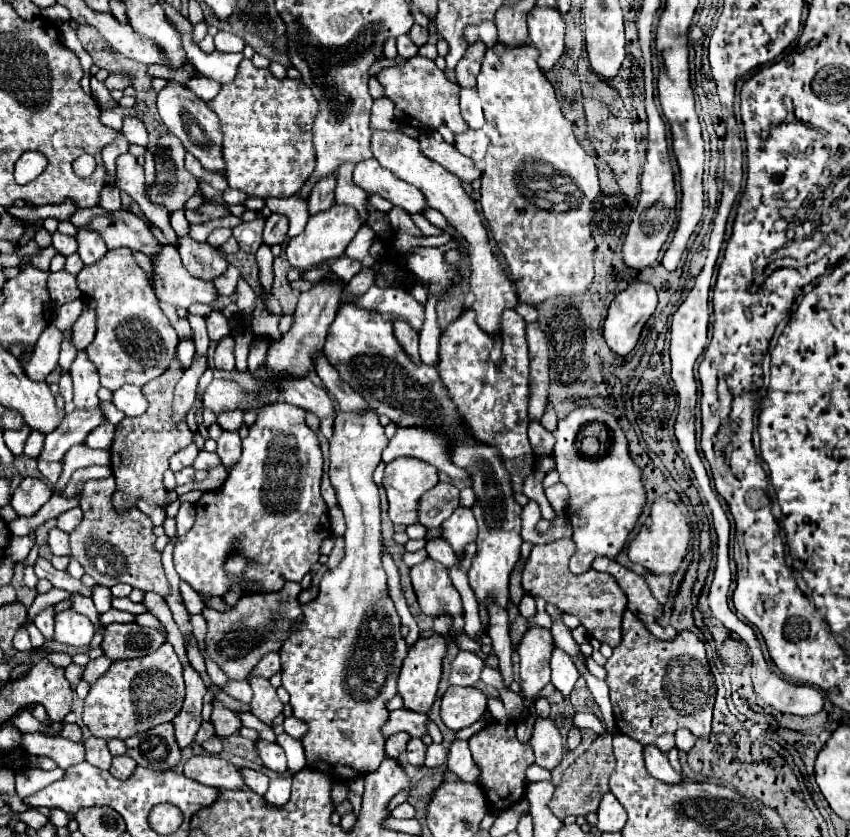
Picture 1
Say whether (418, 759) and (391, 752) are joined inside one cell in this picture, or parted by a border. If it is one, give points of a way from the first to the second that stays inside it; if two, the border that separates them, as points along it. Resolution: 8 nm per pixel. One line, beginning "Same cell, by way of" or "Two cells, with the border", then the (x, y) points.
Two cells, with the border (403, 756), (406, 751), (408, 742), (411, 740), (411, 737)

